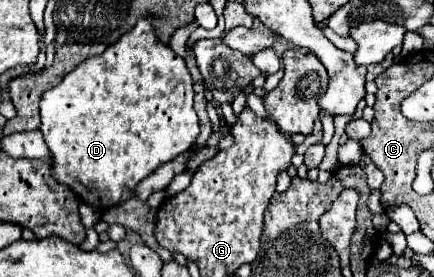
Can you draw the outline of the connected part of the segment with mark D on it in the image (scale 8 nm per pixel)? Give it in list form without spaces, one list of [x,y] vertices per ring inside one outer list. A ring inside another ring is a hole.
[[[147,19],[137,21],[137,25],[129,33],[125,33],[125,37],[119,37],[117,43],[109,45],[103,55],[97,55],[97,57],[91,57],[91,59],[83,61],[55,89],[49,89],[49,91],[43,93],[41,103],[39,103],[39,107],[41,107],[41,133],[45,137],[45,143],[47,143],[49,151],[51,151],[51,157],[53,157],[53,177],[57,177],[57,181],[69,185],[81,197],[81,201],[85,201],[91,207],[97,207],[99,211],[103,211],[101,207],[111,207],[111,205],[115,205],[119,201],[125,201],[125,199],[133,197],[133,191],[135,191],[137,183],[143,177],[147,177],[159,165],[163,165],[163,163],[175,159],[177,155],[189,151],[189,147],[197,139],[197,135],[199,135],[199,119],[197,119],[197,113],[193,109],[193,95],[195,95],[193,79],[191,79],[191,75],[189,75],[189,71],[185,67],[183,57],[177,55],[161,39],[157,39],[155,29]]]

